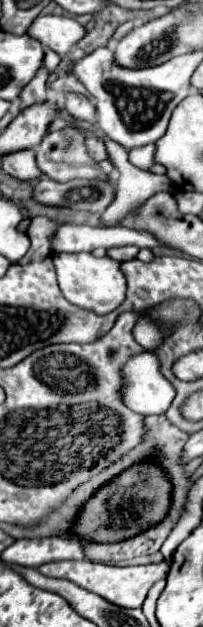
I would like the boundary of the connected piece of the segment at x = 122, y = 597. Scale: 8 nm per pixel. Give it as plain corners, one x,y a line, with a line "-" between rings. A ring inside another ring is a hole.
82,559
82,561
54,561
54,563
44,563
38,567
38,571
42,575
68,579
68,581
80,585
82,589
88,589
92,593
102,595
104,599
108,599
112,605
118,605
118,607
142,607
148,589
156,581
166,579
169,569
170,564
165,560
157,564
114,567
114,565
92,563
88,559

